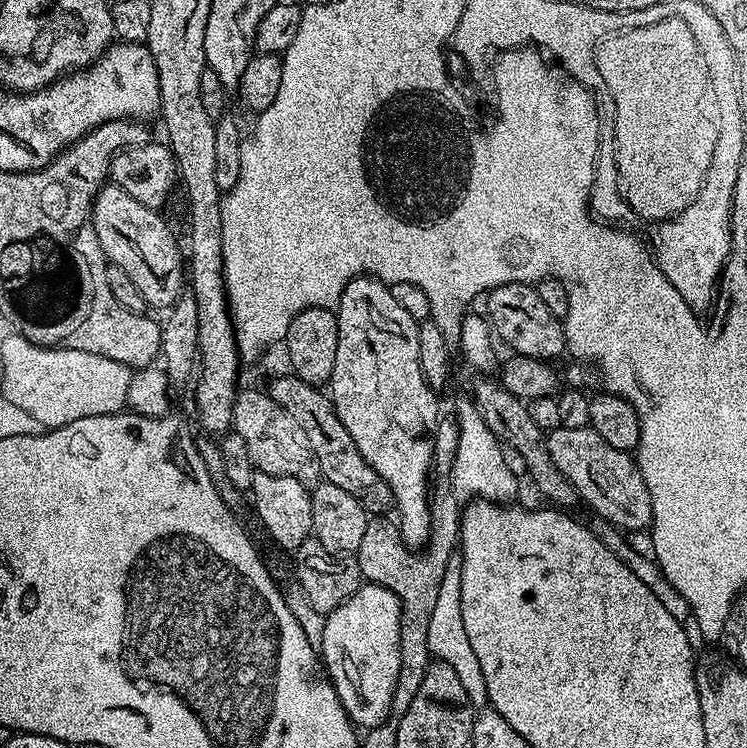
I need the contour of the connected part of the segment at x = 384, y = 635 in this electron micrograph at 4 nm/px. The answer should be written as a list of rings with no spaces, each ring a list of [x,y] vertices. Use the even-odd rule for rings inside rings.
[[[367,582],[325,615],[325,634],[318,652],[348,719],[361,729],[377,728],[391,710],[399,672],[399,628],[399,598],[383,586]]]

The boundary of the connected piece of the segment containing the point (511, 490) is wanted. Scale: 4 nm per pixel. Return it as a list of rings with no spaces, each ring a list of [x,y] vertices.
[[[468,402],[462,405],[460,413],[455,413],[454,419],[460,428],[457,453],[453,458],[453,490],[456,495],[464,502],[473,498],[493,502],[511,501],[511,496],[516,492],[518,478],[505,465],[505,459],[502,458],[503,444],[492,433],[490,426],[486,426],[475,403]]]

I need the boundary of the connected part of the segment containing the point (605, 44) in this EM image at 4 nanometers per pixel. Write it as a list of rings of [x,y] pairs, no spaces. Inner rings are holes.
[[[662,18],[650,26],[611,33],[596,48],[596,65],[614,97],[616,121],[610,129],[610,143],[624,201],[644,220],[670,220],[694,202],[704,185],[706,170],[710,170],[710,158],[714,158],[718,122],[708,83],[710,65],[702,59],[698,42],[682,18]]]

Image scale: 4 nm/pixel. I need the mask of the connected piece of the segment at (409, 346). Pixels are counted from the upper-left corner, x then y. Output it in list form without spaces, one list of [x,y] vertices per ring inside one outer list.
[[[370,275],[353,276],[352,281],[342,290],[340,303],[335,309],[336,321],[338,322],[338,354],[334,354],[334,370],[330,381],[330,395],[332,404],[336,408],[338,418],[342,418],[342,426],[350,430],[350,438],[354,438],[354,444],[358,446],[358,452],[372,469],[377,472],[390,486],[392,491],[392,502],[394,505],[395,519],[398,521],[401,536],[404,542],[413,549],[420,550],[428,543],[428,537],[431,534],[431,506],[429,504],[430,493],[430,473],[433,466],[432,439],[433,431],[437,425],[438,417],[441,415],[440,408],[436,405],[437,393],[426,382],[422,374],[422,366],[418,362],[418,334],[420,333],[420,324],[398,306],[398,301],[394,298],[391,287],[382,280]]]

